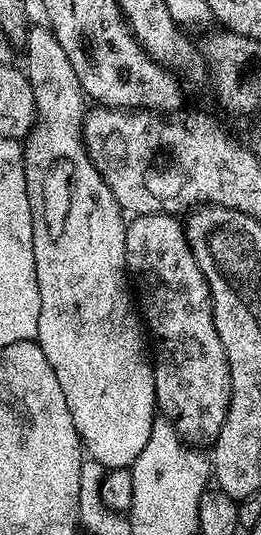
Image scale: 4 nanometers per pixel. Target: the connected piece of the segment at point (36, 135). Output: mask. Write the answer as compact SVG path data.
M49 26L31 27L24 57L26 64L24 71L28 82L31 83L30 94L32 108L36 113L36 123L31 127L24 140L24 155L26 157L26 185L28 186L28 202L32 206L32 254L36 258L36 286L40 286L40 326L38 327L37 343L44 350L44 358L52 366L56 379L60 382L60 390L64 390L64 402L68 402L68 414L72 414L72 422L82 439L85 455L91 460L103 465L106 470L127 468L133 465L135 458L148 446L148 438L152 434L152 426L156 419L156 405L154 402L154 365L151 353L148 351L148 333L144 321L132 299L132 284L126 271L126 226L124 213L116 202L112 190L104 182L104 178L90 161L86 152L86 145L82 142L82 119L88 111L87 97L82 94L80 78L76 78L76 70L72 70L72 62L68 62L68 54L64 54L60 42L56 42L56 34Z

